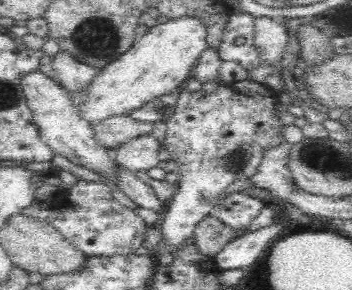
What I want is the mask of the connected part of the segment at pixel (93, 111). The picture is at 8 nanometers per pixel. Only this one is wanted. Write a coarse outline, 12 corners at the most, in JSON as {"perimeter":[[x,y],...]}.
{"perimeter":[[199,20],[137,37],[83,88],[91,125],[125,117],[184,83],[208,49]]}

